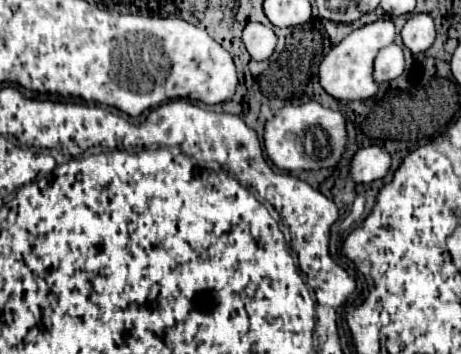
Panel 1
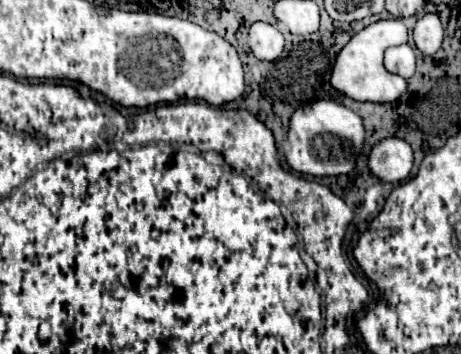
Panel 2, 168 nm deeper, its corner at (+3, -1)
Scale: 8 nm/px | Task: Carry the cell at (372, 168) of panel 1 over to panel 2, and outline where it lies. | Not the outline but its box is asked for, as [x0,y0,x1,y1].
[368,137,414,183]

